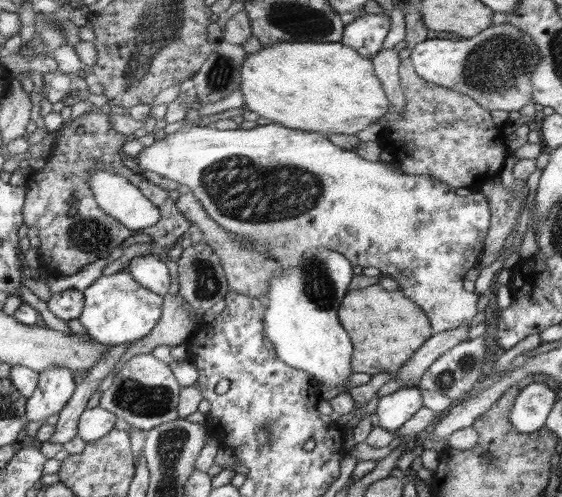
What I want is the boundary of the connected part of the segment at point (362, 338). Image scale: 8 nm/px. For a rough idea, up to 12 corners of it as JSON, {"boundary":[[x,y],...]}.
{"boundary":[[401,290],[349,291],[353,373],[395,372],[433,335]]}

